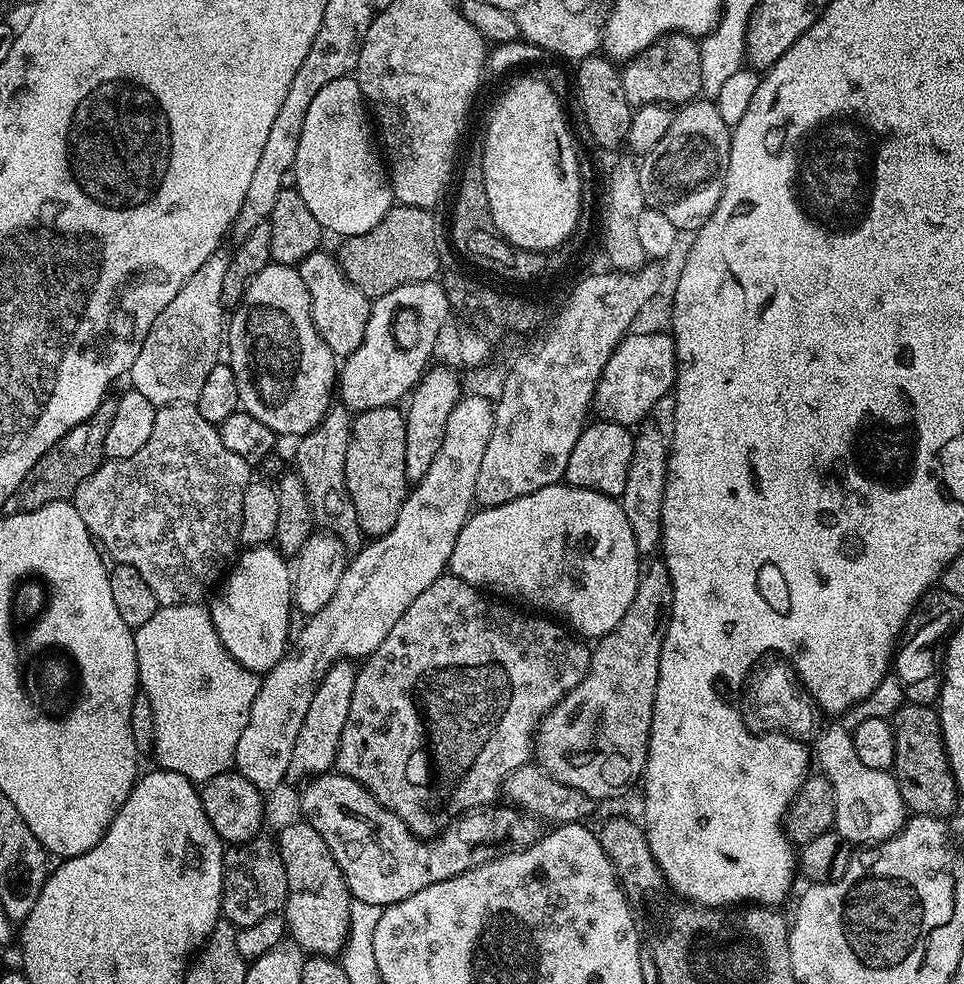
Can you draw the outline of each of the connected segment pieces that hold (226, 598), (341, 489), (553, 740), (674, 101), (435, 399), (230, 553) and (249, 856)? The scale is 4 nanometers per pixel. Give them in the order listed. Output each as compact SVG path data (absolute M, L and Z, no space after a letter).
M275 546L241 551L215 596L210 611L222 646L226 646L228 653L251 672L269 672L290 647L288 627L294 617L292 568L284 553Z
M340 402L333 403L328 412L304 436L295 441L295 471L306 486L306 496L310 498L310 510L317 529L331 532L344 543L344 551L355 554L364 547L366 537L360 530L358 513L354 510L354 502L350 502L350 490L346 490L346 450L350 446L353 413Z
M656 558L641 575L634 598L618 626L599 637L597 648L591 649L588 673L553 706L540 721L534 733L534 756L549 776L586 794L593 802L624 796L632 784L639 785L648 757L648 739L652 725L654 698L658 686L660 647L664 641L666 621L672 610L672 579L663 559Z
M673 34L652 44L640 55L627 61L622 68L622 90L634 106L662 104L683 106L701 95L702 62L700 46L693 37Z
M429 367L412 389L406 407L406 474L409 481L420 481L430 470L434 454L438 454L442 446L442 434L446 434L446 420L461 399L460 380L452 368Z
M166 404L157 407L154 430L150 430L150 438L147 440L146 446L142 446L142 450L138 450L138 454L134 454L130 458L105 459L104 463L98 466L98 470L94 470L94 474L90 474L90 478L86 478L80 483L70 503L76 507L78 514L82 514L82 522L86 522L88 533L91 534L93 540L98 542L99 547L109 557L113 556L113 561L116 564L134 566L134 570L138 570L138 574L142 574L142 578L146 578L146 586L150 586L150 590L154 590L157 605L199 604L205 599L203 596L208 591L211 593L221 583L226 569L233 563L234 557L241 547L242 498L246 498L246 486L254 479L252 472L253 469L241 456L234 454L234 450L226 450L226 445L222 443L220 437L219 427L206 422L206 418L202 418L202 414L198 414L195 404Z
M261 834L254 840L248 840L245 844L229 847L224 854L224 881L222 882L222 894L220 895L220 911L223 919L236 927L236 929L254 926L254 922L267 916L275 916L283 913L284 904L288 901L288 883L286 882L286 866L275 839L270 835Z

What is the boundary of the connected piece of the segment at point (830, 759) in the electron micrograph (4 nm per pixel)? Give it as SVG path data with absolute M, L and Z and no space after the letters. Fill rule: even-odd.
M838 722L829 723L822 730L820 743L814 748L814 760L820 763L819 771L828 777L834 790L834 806L836 807L836 823L834 830L841 838L852 846L868 846L873 842L883 842L896 835L906 823L906 805L900 793L900 784L891 771L883 768L866 766L858 758L854 750L854 742L849 729L842 727Z

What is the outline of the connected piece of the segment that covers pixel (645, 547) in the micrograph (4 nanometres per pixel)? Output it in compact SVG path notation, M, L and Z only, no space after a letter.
M639 436L632 441L632 465L626 476L626 490L618 497L626 522L634 534L636 548L641 554L660 548L660 523L662 522L662 502L664 487L668 481L669 445L660 436Z

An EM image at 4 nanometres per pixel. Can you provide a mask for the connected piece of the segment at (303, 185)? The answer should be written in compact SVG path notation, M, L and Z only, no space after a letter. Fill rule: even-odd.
M352 76L334 78L334 82L322 86L314 102L310 102L306 122L302 125L302 138L298 138L294 171L294 187L302 194L302 202L310 206L310 214L318 218L321 229L328 231L329 228L340 238L374 230L384 215L392 211L392 182L374 143L364 95Z

